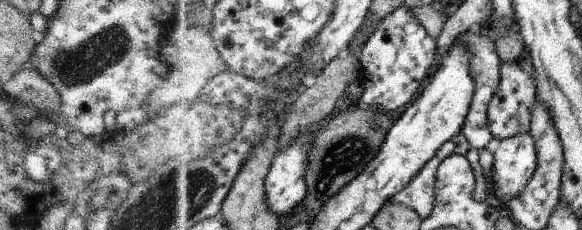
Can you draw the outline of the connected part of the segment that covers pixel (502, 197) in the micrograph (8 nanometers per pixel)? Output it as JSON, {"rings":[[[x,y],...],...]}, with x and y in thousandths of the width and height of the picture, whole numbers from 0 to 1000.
{"rings":[[[909,574],[859,613],[847,674],[847,774],[840,778],[849,878],[861,896],[895,839],[921,752],[924,704],[923,626]]]}

